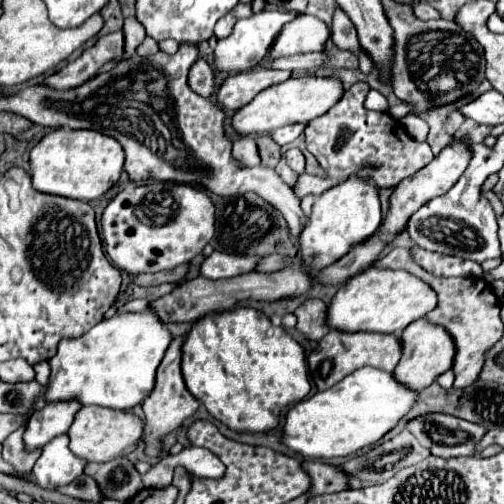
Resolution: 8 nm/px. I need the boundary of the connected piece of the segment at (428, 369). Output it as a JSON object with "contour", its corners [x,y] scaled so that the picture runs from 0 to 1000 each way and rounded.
{"contour":[[[831,631],[800,655],[796,671],[800,671],[800,706],[796,706],[796,718],[788,722],[788,734],[780,742],[792,758],[819,766],[819,774],[847,770],[851,762],[859,762],[867,754],[867,746],[875,746],[879,738],[887,738],[899,726],[907,690],[899,683],[895,663],[879,647],[867,647],[843,631]]]}

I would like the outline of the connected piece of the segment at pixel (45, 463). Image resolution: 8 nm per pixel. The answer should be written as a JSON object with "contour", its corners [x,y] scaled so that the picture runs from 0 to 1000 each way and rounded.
{"contour":[[[121,861],[85,885],[85,901],[65,925],[65,944],[81,968],[105,972],[161,944],[169,921],[173,913],[153,909],[137,893],[137,865]]]}

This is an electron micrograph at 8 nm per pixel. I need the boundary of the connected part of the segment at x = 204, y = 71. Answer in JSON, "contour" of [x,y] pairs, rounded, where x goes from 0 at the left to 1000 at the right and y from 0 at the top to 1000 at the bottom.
{"contour":[[[395,115],[377,135],[373,167],[387,187],[419,194],[425,185],[425,155],[427,143],[421,133],[409,119]]]}

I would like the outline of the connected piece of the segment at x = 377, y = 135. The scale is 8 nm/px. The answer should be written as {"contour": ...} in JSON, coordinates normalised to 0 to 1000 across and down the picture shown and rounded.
{"contour":[[[724,163],[700,167],[645,230],[633,230],[605,250],[605,286],[649,349],[724,349],[736,353],[748,373],[784,373],[800,353],[812,353],[847,329],[859,317],[859,302],[851,286],[823,282],[772,226],[724,218],[720,198],[728,183],[732,171]]]}

